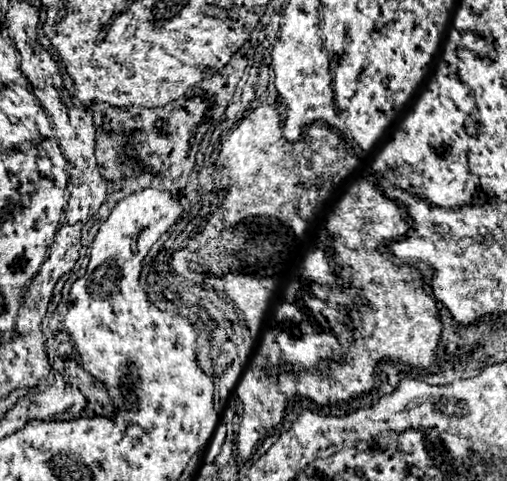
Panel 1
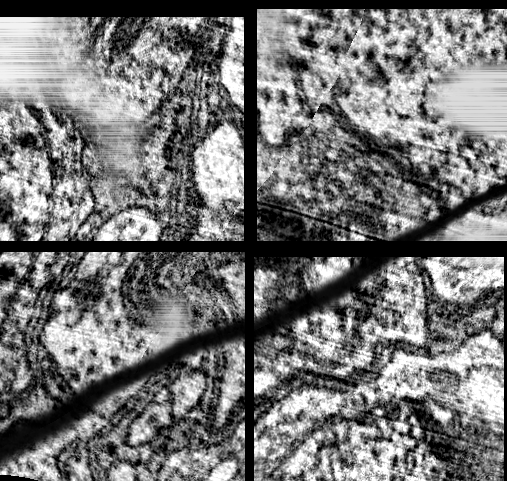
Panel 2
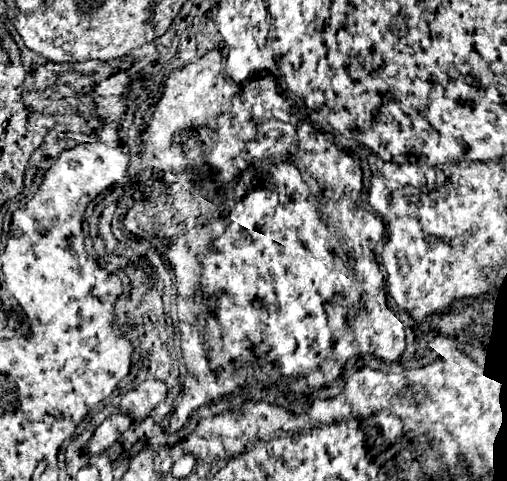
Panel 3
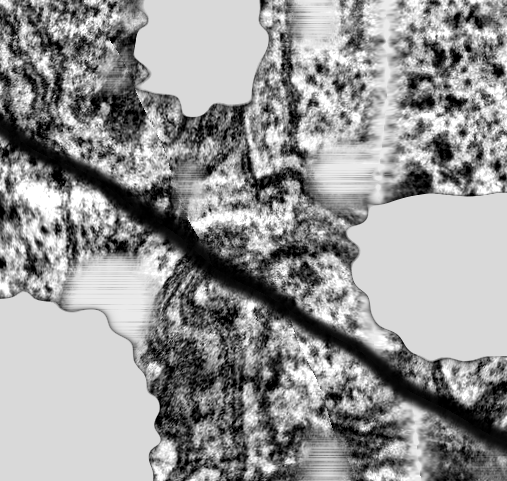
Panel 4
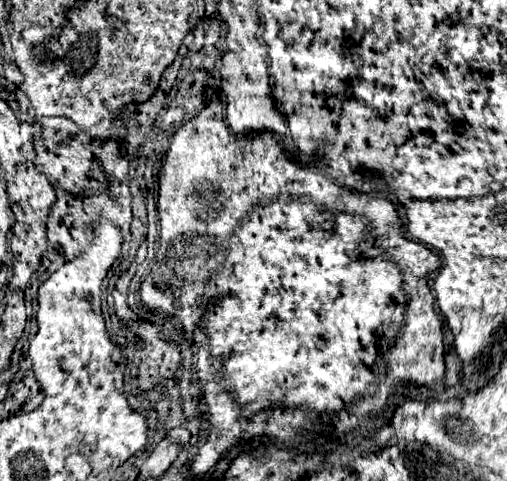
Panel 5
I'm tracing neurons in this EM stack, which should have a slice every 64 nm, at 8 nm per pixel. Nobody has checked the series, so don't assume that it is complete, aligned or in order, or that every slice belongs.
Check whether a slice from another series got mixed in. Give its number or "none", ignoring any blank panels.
none

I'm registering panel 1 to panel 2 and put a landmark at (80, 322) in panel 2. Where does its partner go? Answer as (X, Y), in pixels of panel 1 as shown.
(95, 312)

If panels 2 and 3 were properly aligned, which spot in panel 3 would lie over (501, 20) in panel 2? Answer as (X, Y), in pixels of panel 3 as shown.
(424, 0)

